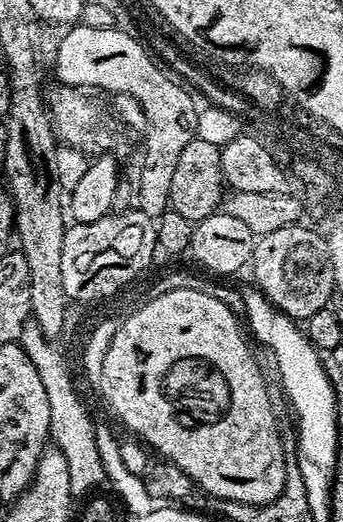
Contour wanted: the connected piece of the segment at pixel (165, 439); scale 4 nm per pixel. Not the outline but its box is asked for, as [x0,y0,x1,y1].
[100,290,285,506]

